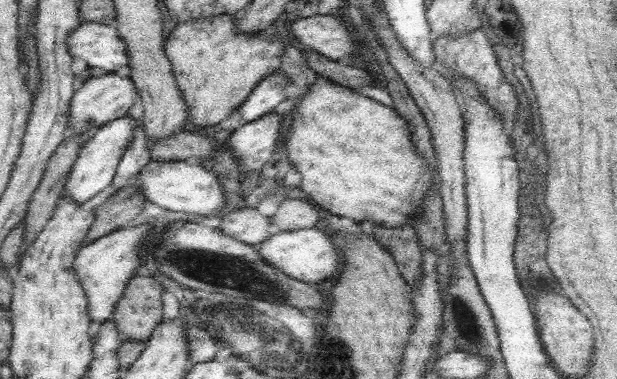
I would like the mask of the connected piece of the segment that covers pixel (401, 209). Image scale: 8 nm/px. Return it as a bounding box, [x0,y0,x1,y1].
[283,47,430,227]

